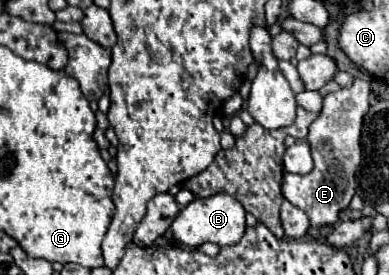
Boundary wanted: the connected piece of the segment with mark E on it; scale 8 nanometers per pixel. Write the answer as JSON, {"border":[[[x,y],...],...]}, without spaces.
{"border":[[[356,79],[352,87],[342,87],[324,97],[320,115],[312,121],[308,129],[308,143],[312,149],[314,169],[308,175],[296,175],[296,179],[282,181],[284,197],[302,209],[312,227],[326,227],[340,223],[340,211],[348,207],[356,189],[356,169],[362,161],[360,129],[362,117],[370,107],[370,83]]]}

